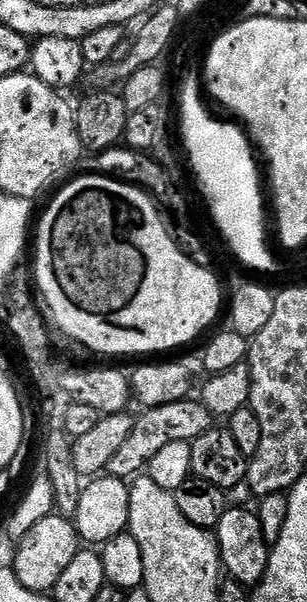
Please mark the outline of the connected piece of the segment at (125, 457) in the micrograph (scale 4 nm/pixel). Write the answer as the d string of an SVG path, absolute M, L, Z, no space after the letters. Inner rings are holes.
M197 398L167 402L167 406L146 408L140 414L142 416L138 415L134 419L131 434L127 434L123 446L119 446L119 451L115 458L111 458L107 469L108 475L116 476L119 480L128 481L136 477L148 465L149 460L155 458L155 454L159 454L159 450L163 450L163 446L168 446L170 442L192 442L215 426L215 417Z

